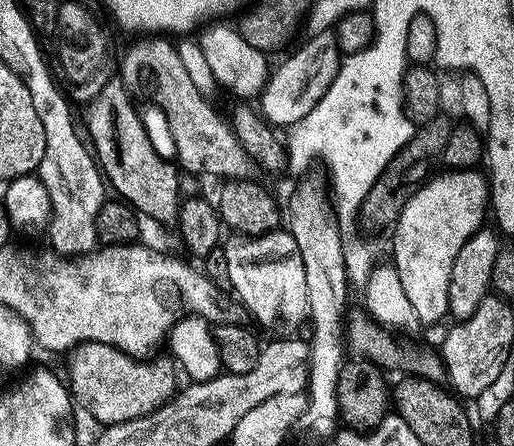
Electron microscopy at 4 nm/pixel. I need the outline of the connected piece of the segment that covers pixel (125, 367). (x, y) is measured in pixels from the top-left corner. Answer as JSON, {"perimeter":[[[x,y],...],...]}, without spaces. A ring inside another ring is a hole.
{"perimeter":[[[85,342],[72,349],[67,359],[67,383],[74,404],[101,427],[113,427],[153,414],[170,403],[181,387],[181,373],[176,360],[171,357],[144,361],[134,359],[113,346]]]}

